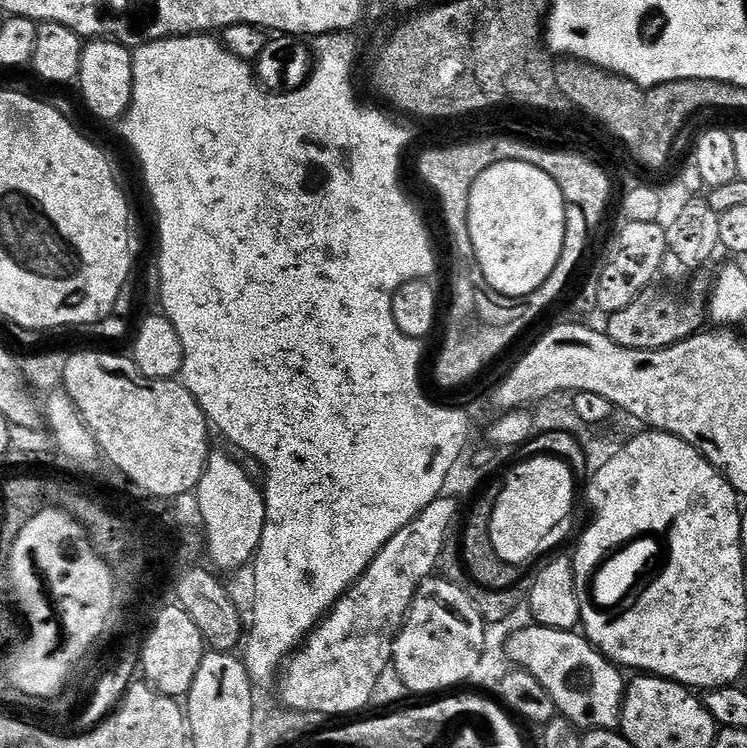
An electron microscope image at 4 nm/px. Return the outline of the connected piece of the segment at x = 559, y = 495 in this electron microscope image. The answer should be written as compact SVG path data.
M537 456L517 465L509 476L503 477L504 489L490 518L490 542L494 542L502 562L524 566L527 560L558 547L567 538L567 530L560 527L572 512L577 481L562 461L551 456Z

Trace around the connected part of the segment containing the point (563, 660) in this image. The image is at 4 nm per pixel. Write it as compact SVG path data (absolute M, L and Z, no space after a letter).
M531 627L518 629L508 640L508 656L516 663L513 665L538 678L538 682L546 686L546 694L554 698L557 713L577 729L619 729L626 687L625 673L595 648L582 642L579 631Z

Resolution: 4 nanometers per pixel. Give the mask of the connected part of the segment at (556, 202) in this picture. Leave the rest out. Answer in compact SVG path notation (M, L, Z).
M498 162L490 166L490 170L482 170L470 190L468 229L487 287L498 294L525 296L536 292L538 286L550 278L550 270L554 270L562 255L566 238L566 201L562 190L558 190L558 182L554 182L550 174L542 174L538 166L526 162Z

